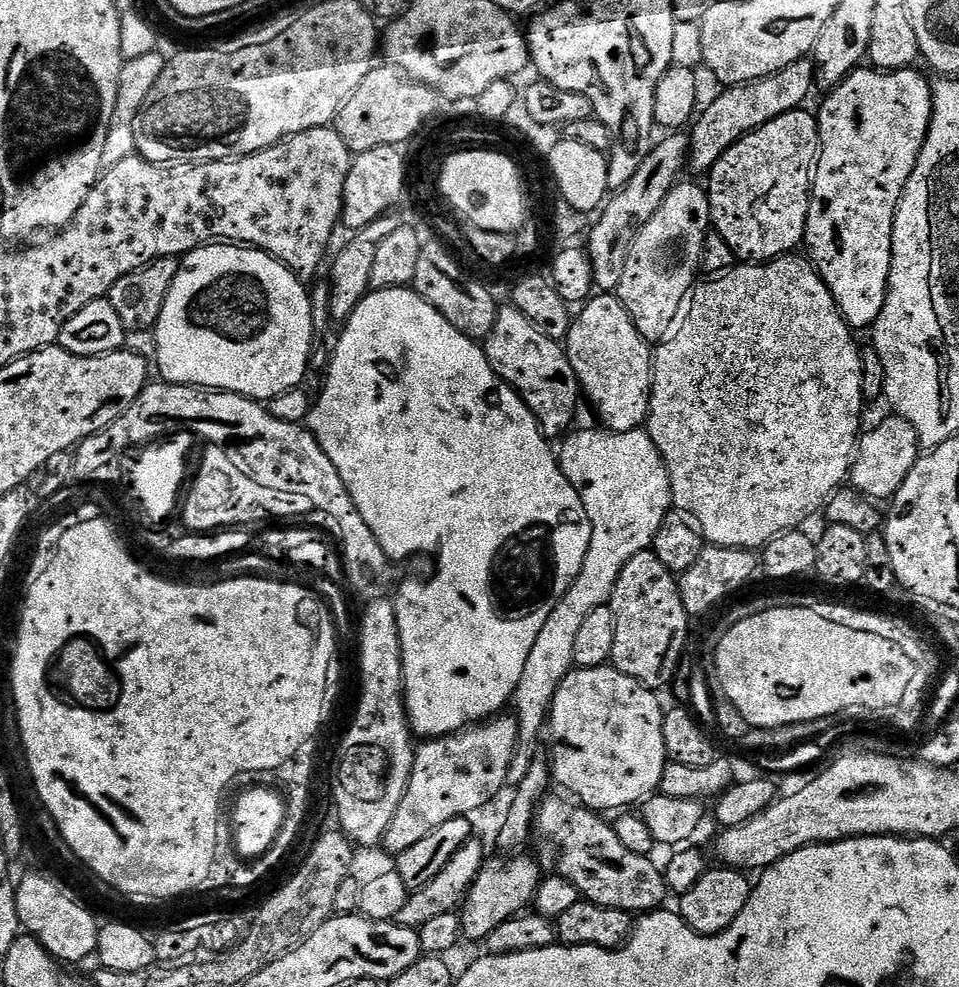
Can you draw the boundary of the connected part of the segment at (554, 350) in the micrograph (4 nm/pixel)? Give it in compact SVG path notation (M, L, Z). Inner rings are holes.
M505 306L497 311L494 330L482 347L492 369L523 398L545 436L560 438L573 427L572 419L576 416L576 407L582 404L582 393L561 341L546 338L522 310Z

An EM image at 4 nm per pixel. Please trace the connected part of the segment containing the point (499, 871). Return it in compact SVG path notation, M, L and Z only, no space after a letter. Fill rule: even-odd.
M528 854L509 855L500 860L489 859L476 881L473 882L467 896L464 897L460 917L464 926L465 937L470 941L482 942L502 922L511 920L523 913L524 908L536 899L536 891L540 886L542 871Z

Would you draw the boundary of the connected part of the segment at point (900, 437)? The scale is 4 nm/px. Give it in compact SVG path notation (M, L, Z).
M893 414L882 426L861 435L856 445L856 459L852 462L851 487L873 502L891 501L921 455L920 436L914 426Z

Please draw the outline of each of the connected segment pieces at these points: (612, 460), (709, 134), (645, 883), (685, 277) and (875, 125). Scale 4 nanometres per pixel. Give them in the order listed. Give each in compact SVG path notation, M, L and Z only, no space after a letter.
M596 428L565 435L564 445L558 448L560 468L582 498L584 513L590 518L592 537L578 578L561 595L554 614L546 618L546 626L542 626L542 634L538 634L538 642L534 642L534 650L530 650L530 658L526 660L522 682L516 687L514 714L520 723L520 742L508 775L508 784L512 786L522 782L532 760L537 759L536 747L540 744L540 735L543 732L545 735L549 727L558 686L576 663L574 642L582 621L611 601L622 566L626 566L634 554L649 551L655 545L658 530L673 507L668 471L648 431L635 428L629 432L610 432Z
M805 58L764 80L756 80L743 86L725 87L724 93L705 112L703 109L691 125L690 168L701 174L711 172L718 158L722 158L722 154L726 154L726 150L734 147L743 136L749 136L754 130L766 126L766 122L782 114L803 109L807 105L804 103L807 102L808 95L814 92L815 83L816 69L811 59Z
M554 794L549 795L540 804L534 825L535 835L549 840L560 851L559 875L574 882L581 897L591 904L633 914L657 911L663 905L660 903L670 896L661 865L659 868L655 859L626 850L626 846L618 842L615 827L609 821L607 824L603 815L568 800L559 800Z
M677 183L666 194L666 202L658 206L650 222L636 235L618 289L622 306L626 306L638 334L650 346L663 344L677 327L682 309L702 272L704 243L712 222L710 202L701 185L699 188L684 183Z
M861 66L851 72L836 89L829 91L824 100L824 105L818 111L820 125L820 154L812 177L812 201L808 203L808 221L804 231L804 244L808 248L807 255L814 265L830 294L836 300L838 310L844 315L844 321L853 330L871 329L876 323L878 314L882 314L884 303L888 297L888 279L892 265L892 227L896 211L900 205L902 194L910 182L910 174L914 174L914 166L922 154L922 146L928 137L930 122L932 121L932 84L922 73L916 72L915 67L903 68L897 72L881 72L871 66Z

